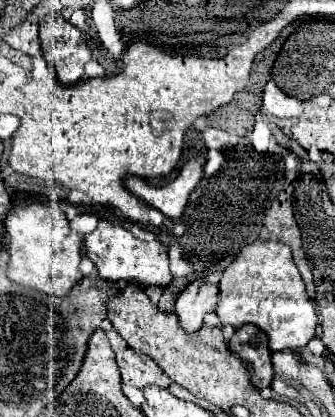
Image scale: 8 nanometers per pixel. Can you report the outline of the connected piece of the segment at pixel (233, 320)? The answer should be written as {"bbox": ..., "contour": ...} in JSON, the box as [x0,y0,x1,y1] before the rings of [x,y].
{"bbox":[215,240,317,350],"contour":[[[257,240],[245,246],[237,258],[225,268],[219,282],[219,304],[215,314],[221,324],[241,328],[243,324],[255,324],[269,336],[271,350],[301,350],[317,328],[317,314],[305,292],[301,274],[291,258],[291,250],[283,242]]]}

